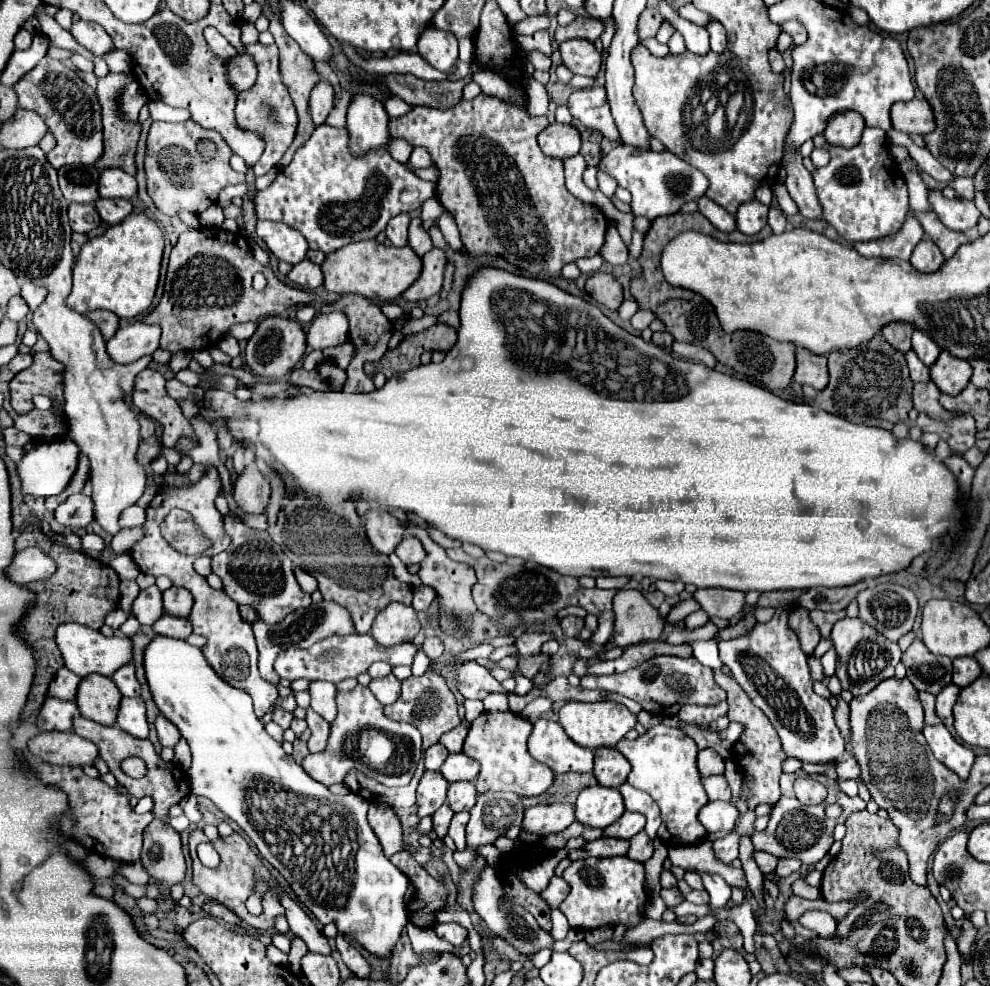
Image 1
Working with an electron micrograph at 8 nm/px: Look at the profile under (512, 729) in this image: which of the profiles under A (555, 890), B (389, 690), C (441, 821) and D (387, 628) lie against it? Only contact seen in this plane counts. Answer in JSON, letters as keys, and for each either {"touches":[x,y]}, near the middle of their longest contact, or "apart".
{"A":"apart","B":"apart","C":"apart","D":"apart"}

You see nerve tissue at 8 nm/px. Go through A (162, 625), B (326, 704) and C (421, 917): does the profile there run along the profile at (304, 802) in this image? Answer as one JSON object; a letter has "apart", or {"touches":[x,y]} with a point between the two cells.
{"A":{"touches":[171,636]},"B":"apart","C":{"touches":[399,869]}}

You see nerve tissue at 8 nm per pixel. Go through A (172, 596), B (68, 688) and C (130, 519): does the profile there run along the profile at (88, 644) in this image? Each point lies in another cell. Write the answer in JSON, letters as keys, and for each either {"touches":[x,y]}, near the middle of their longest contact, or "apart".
{"A":"apart","B":{"touches":[72,671]},"C":"apart"}

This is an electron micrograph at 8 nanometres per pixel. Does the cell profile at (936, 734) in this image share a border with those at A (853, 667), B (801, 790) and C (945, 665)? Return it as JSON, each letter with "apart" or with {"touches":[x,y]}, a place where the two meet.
{"A":"apart","B":"apart","C":"apart"}

